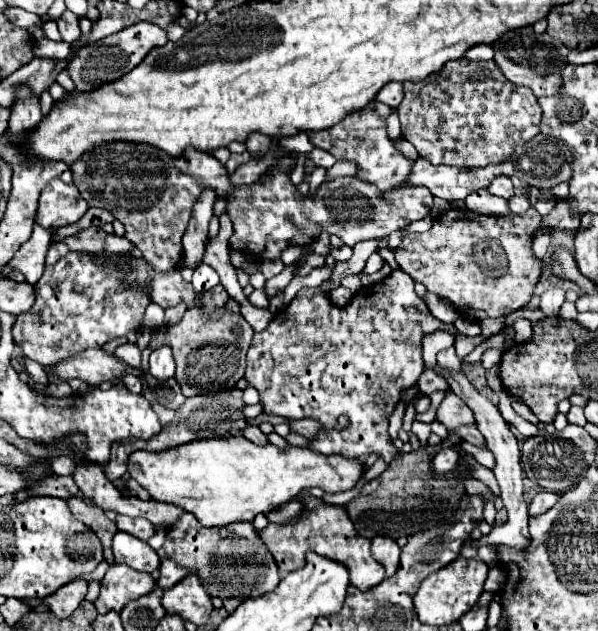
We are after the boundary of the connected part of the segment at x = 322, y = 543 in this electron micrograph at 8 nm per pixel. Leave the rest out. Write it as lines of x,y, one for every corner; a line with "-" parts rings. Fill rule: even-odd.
309,490
303,491
301,499
305,501
307,509
295,525
291,525
291,523
287,523
287,525
269,523
267,525
269,529
265,527
259,531
263,543
273,553
279,570
291,573
293,569
301,569
301,565
305,565
307,551
313,549
317,555
329,557
329,559
345,565
349,569
349,575
351,575
349,581
353,587
365,591
365,589
371,589
373,585
379,585
385,579
385,569
383,569
383,565
379,565
373,559
369,539
361,537
353,529
353,523
349,521
349,515
345,513
345,509
341,506
325,504
321,499
311,497

